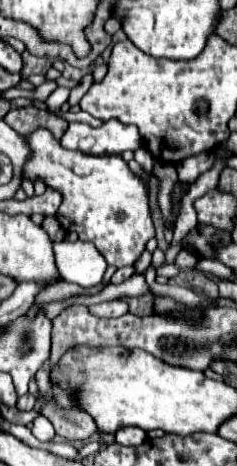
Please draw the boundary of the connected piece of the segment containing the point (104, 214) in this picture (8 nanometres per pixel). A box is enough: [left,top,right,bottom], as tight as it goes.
[23,130,155,266]

